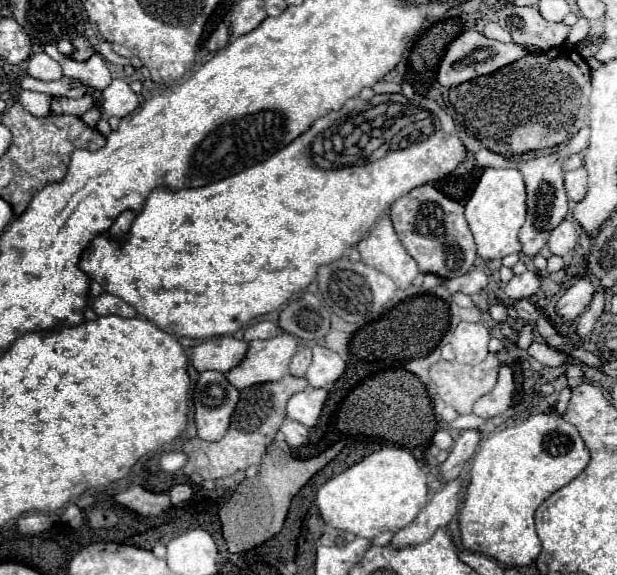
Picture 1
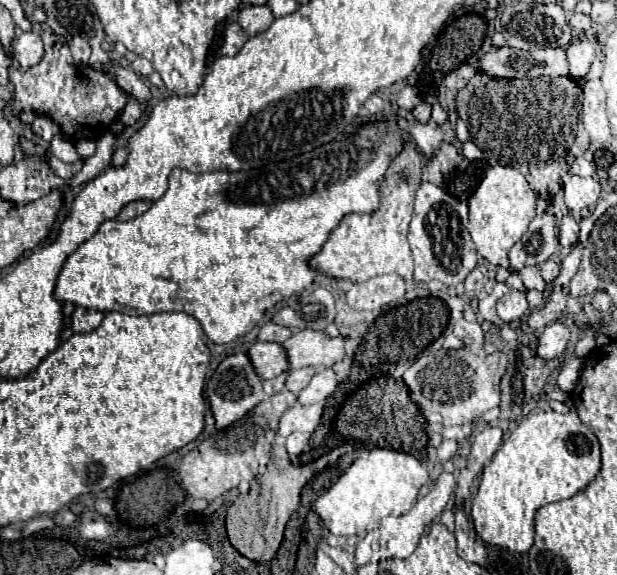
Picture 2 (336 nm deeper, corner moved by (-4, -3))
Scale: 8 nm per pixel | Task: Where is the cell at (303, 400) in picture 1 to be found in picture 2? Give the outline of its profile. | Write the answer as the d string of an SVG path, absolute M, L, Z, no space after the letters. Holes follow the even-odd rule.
M294 404L284 412L278 424L278 436L290 436L292 432L308 432L312 434L322 418L322 404L312 404L312 406L300 406Z

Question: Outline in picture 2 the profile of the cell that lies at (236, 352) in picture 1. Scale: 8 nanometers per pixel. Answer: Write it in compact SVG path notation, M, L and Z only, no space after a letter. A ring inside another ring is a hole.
M258 340L248 350L248 356L250 356L258 376L264 380L274 378L274 376L286 372L286 368L290 368L290 362L286 360L286 350L282 348L282 344L276 344L276 342Z

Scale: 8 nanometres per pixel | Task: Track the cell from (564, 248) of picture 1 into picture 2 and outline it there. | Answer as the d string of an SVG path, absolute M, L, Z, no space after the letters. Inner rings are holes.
M566 214L566 216L560 218L558 242L560 242L560 246L564 250L568 250L568 248L572 248L576 244L576 240L578 240L578 222L570 214Z

